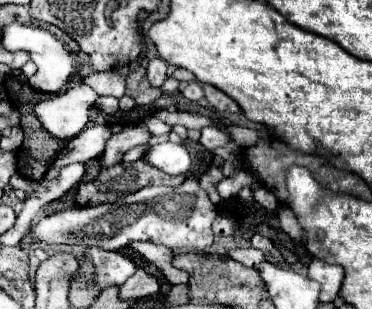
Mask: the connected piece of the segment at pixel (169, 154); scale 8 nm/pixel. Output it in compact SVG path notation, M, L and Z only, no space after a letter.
M172 142L154 144L146 150L142 160L170 176L190 174L190 154L182 144L172 144Z

